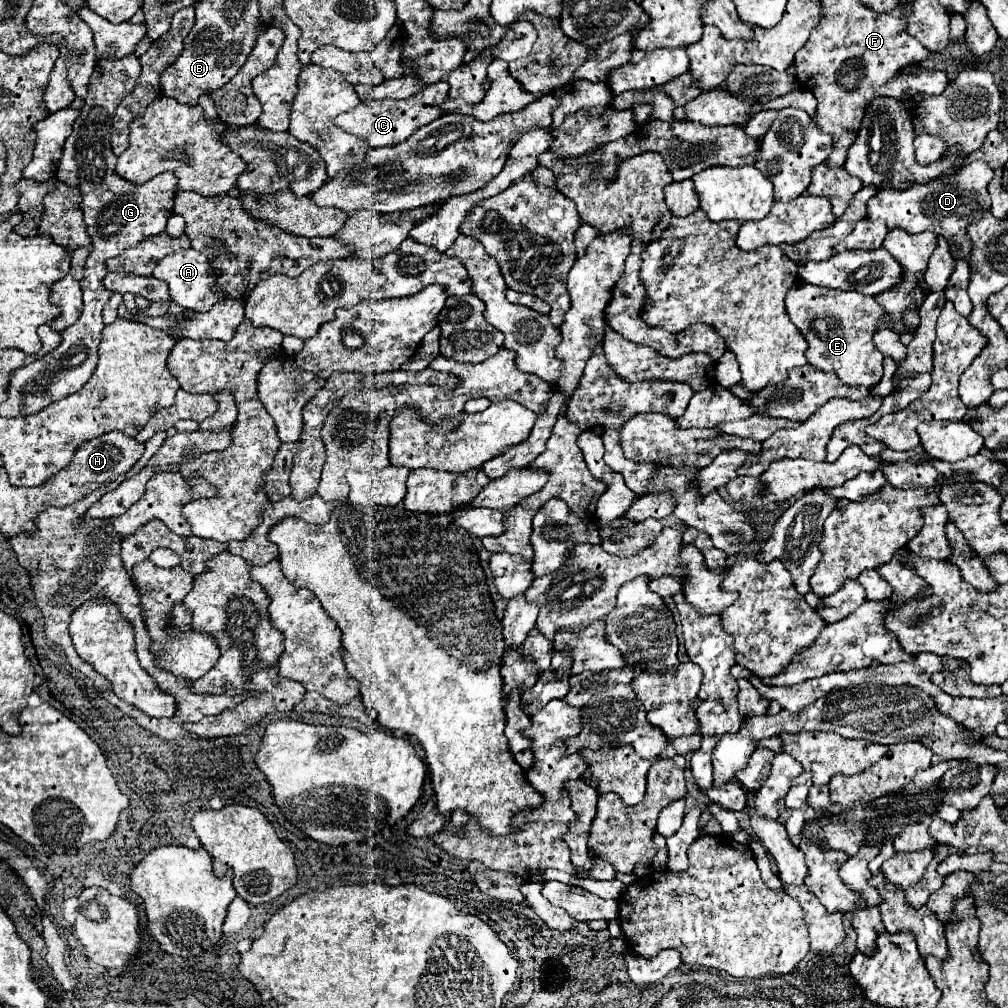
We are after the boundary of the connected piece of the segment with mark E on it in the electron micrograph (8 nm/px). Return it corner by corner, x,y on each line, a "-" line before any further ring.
798,283
786,293
786,311
808,341
806,357
810,365
822,371
834,371
852,387
872,389
880,383
882,353
874,347
872,333
884,311
876,305
874,295
862,295
856,291
836,293
832,289

